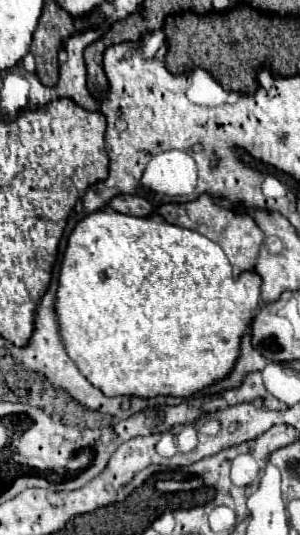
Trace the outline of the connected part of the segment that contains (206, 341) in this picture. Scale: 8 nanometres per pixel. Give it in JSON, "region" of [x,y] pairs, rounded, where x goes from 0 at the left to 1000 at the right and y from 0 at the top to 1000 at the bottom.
{"region":[[[343,387],[337,394],[317,394],[277,406],[223,447],[223,465],[210,473],[197,533],[190,533],[190,551],[183,551],[183,589],[197,600],[197,626],[203,626],[203,637],[217,641],[223,664],[243,671],[263,693],[350,738],[363,742],[390,742],[390,738],[630,742],[697,723],[710,712],[743,708],[777,690],[777,679],[797,664],[803,626],[863,574],[863,540],[870,540],[870,518],[850,507],[810,507],[810,518],[783,521],[770,510],[770,492],[757,477],[743,473],[743,465],[703,447],[677,443],[670,436],[570,421],[523,406],[443,406],[443,402],[390,398],[370,387]]]}

